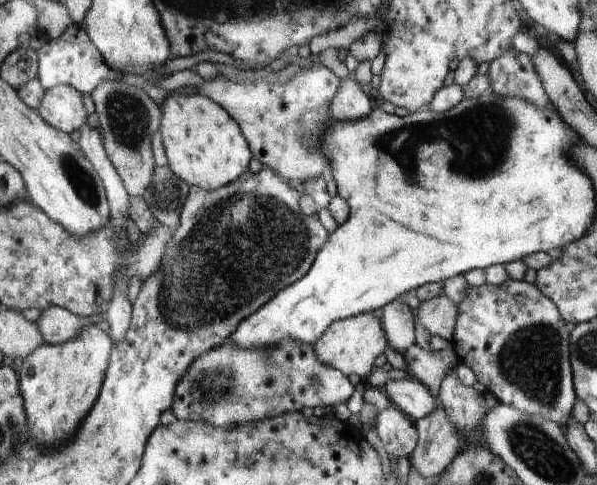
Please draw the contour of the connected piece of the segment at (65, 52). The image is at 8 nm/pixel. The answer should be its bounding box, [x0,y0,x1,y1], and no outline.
[37,23,121,94]

